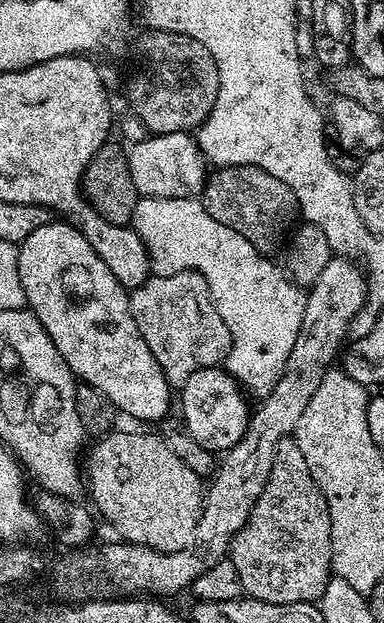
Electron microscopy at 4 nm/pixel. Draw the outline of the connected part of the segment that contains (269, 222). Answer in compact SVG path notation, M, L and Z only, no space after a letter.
M239 166L216 169L205 188L206 212L217 222L248 239L260 255L271 256L282 249L299 216L296 195L285 182L260 167Z

